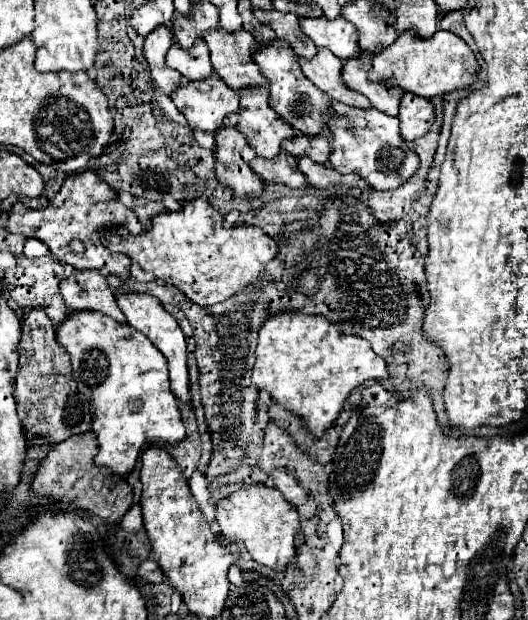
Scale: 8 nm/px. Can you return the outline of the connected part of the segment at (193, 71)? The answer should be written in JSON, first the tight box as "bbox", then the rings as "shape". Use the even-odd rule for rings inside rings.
{"bbox":[167,41,213,81],"shape":[[[197,41],[197,45],[193,45],[189,51],[181,49],[175,43],[167,53],[167,65],[171,69],[179,71],[189,81],[199,81],[199,79],[205,79],[213,73],[209,49],[207,49],[205,41]]]}

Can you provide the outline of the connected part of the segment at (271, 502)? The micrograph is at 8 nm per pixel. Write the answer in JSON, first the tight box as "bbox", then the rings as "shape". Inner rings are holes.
{"bbox":[217,485,301,571],"shape":[[[251,485],[233,491],[227,499],[217,503],[217,523],[221,527],[221,539],[227,543],[241,543],[259,565],[285,571],[297,559],[295,537],[301,533],[299,515],[275,487]]]}

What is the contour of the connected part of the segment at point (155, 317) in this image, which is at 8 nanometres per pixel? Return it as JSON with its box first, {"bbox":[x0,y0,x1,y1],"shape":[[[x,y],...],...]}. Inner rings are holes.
{"bbox":[117,293,191,405],"shape":[[[117,293],[117,305],[119,309],[125,313],[127,323],[131,327],[135,327],[137,331],[141,331],[167,359],[169,363],[169,375],[171,375],[171,391],[175,393],[175,397],[185,403],[191,405],[191,397],[189,397],[189,371],[187,371],[187,343],[185,343],[185,335],[181,331],[181,327],[177,325],[177,321],[163,309],[161,301],[149,295],[137,295],[137,293]]]}

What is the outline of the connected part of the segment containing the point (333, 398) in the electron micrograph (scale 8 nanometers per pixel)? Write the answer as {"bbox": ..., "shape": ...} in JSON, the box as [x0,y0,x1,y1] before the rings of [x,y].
{"bbox":[251,313,387,439],"shape":[[[277,313],[269,317],[259,329],[259,343],[257,343],[257,361],[253,365],[251,381],[259,391],[267,391],[281,407],[295,413],[305,429],[315,437],[321,439],[323,433],[333,425],[333,421],[343,411],[343,405],[351,391],[365,381],[379,377],[387,377],[385,361],[373,353],[369,343],[357,335],[343,335],[331,321],[313,315],[301,313]]]}

